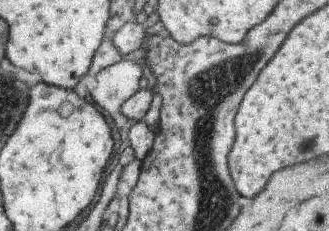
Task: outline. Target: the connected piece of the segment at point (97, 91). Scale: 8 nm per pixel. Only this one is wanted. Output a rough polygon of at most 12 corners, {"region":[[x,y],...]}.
{"region":[[129,60],[99,70],[88,99],[119,131],[121,104],[138,90],[140,68]]}

